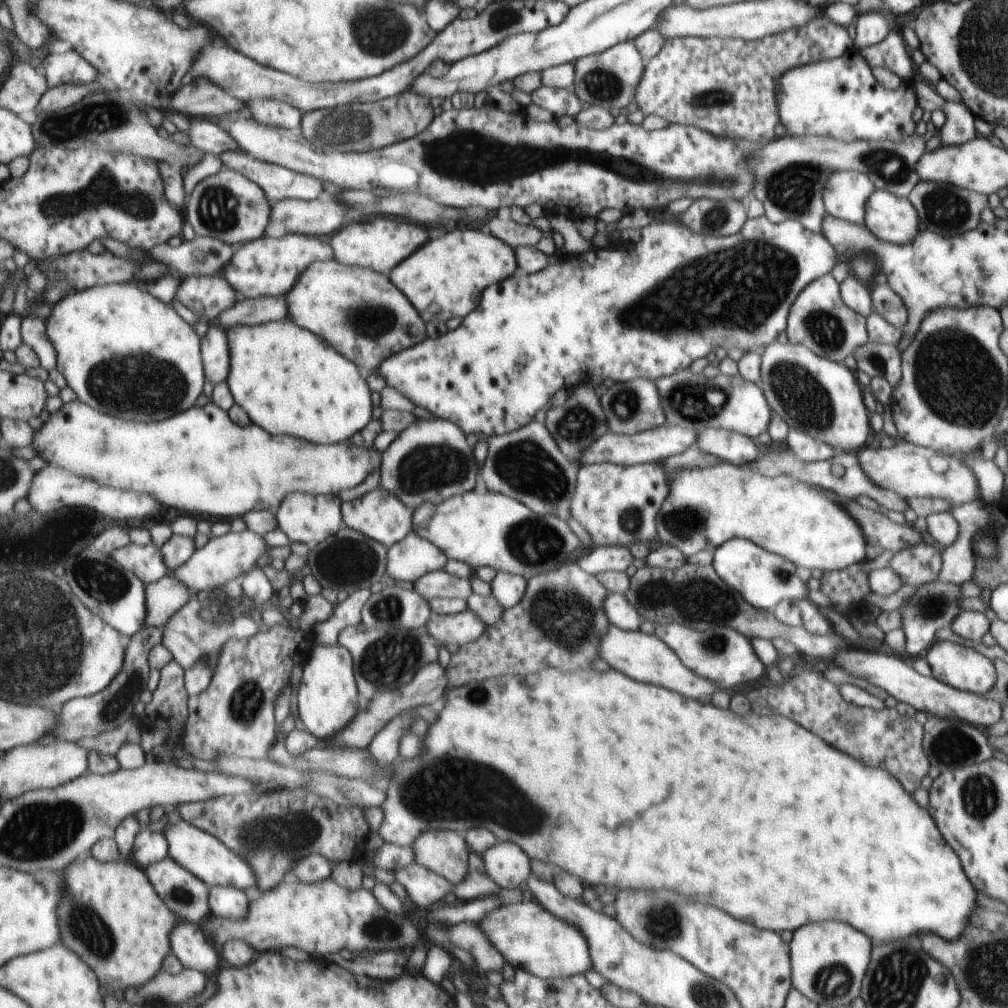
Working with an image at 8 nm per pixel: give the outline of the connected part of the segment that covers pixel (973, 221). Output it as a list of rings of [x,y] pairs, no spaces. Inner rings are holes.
[[[917,181],[906,198],[918,211],[921,228],[942,236],[959,235],[977,226],[979,214],[987,208],[987,196],[946,182]]]

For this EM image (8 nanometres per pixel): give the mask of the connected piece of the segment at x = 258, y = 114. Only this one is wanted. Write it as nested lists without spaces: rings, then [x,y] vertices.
[[[265,98],[245,101],[245,108],[257,122],[261,122],[265,126],[285,128],[285,130],[297,131],[304,114],[287,102]]]

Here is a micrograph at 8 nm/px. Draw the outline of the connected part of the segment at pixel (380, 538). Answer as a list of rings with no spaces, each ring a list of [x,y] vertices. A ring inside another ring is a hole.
[[[375,488],[375,490],[363,494],[361,498],[343,501],[342,509],[344,524],[347,528],[351,528],[351,530],[355,530],[355,532],[359,532],[371,540],[376,540],[386,548],[399,542],[411,531],[412,509],[408,509],[395,496],[381,490],[381,488]]]

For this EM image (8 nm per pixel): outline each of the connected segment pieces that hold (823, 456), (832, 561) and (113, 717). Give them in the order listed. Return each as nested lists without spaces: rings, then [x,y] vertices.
[[[789,429],[785,436],[787,452],[791,452],[801,462],[821,462],[834,456],[834,449],[826,443],[815,440],[801,429]]]
[[[716,461],[711,468],[681,470],[671,476],[670,492],[658,510],[657,529],[655,544],[669,544],[686,557],[703,551],[712,552],[731,539],[748,539],[768,553],[808,570],[847,569],[851,564],[863,562],[866,554],[866,538],[863,538],[859,524],[839,502],[817,490],[813,483],[801,482],[785,474],[767,478],[723,461]]]
[[[165,627],[144,628],[132,638],[128,639],[126,665],[118,674],[109,688],[99,691],[89,697],[77,697],[67,702],[67,706],[59,709],[59,726],[55,726],[55,732],[48,735],[48,738],[57,738],[61,742],[79,742],[83,738],[95,738],[101,736],[103,732],[117,730],[123,726],[133,714],[136,714],[137,704],[141,700],[141,694],[148,690],[149,676],[151,676],[151,665],[149,664],[149,654],[155,646],[163,644],[163,634]]]

